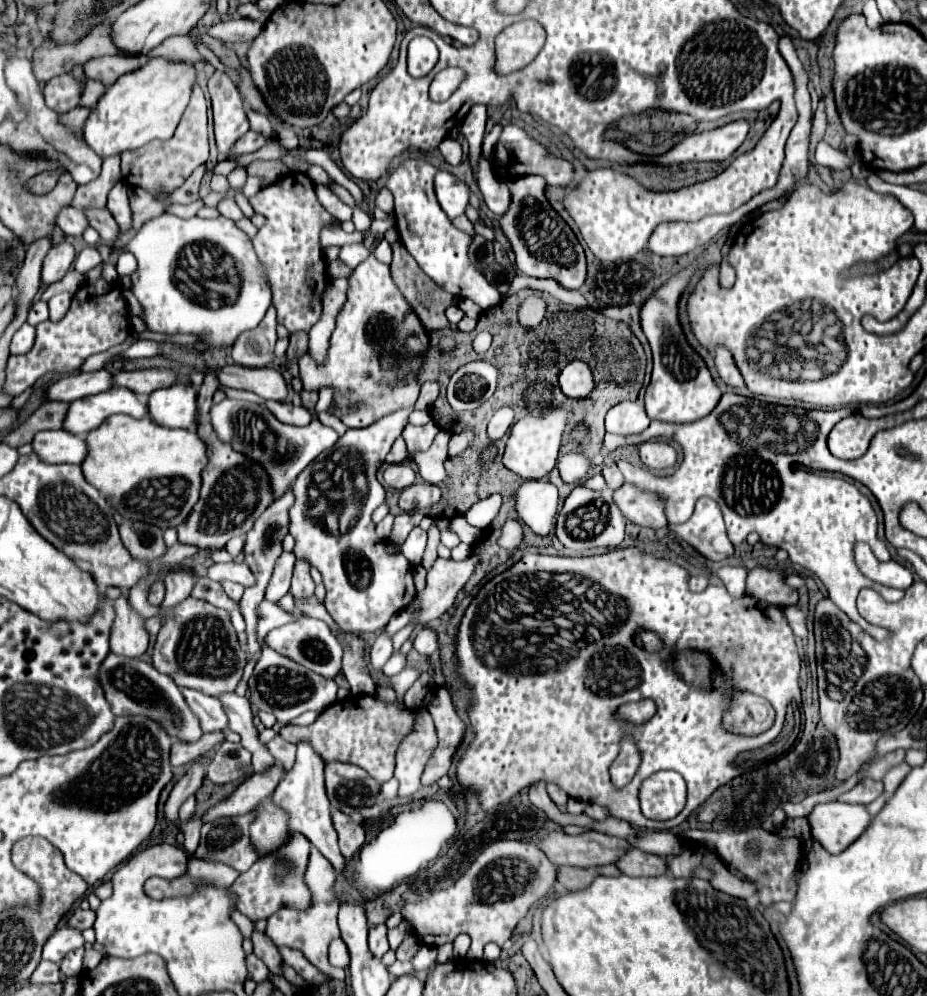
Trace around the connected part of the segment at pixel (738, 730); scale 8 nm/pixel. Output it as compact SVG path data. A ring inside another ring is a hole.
M733 690L729 710L723 714L723 728L737 736L759 736L773 726L773 706L751 692Z

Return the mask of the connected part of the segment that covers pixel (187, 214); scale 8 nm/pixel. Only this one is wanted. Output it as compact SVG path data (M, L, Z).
M197 200L197 202L193 202L193 204L187 204L187 206L173 204L173 206L169 206L169 208L167 208L167 212L175 214L175 216L179 216L179 218L193 218L201 206L203 206L203 204L201 204L199 200Z

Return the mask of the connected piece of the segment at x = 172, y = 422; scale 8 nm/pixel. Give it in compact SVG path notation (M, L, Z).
M173 384L147 398L147 412L155 424L165 428L195 428L197 390L191 384Z

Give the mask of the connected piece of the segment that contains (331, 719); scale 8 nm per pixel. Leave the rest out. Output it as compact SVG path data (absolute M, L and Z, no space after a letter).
M349 696L347 700L331 704L323 710L317 720L309 726L281 726L279 736L291 744L299 744L301 740L311 744L315 752L329 762L351 762L367 770L377 782L387 782L393 778L395 752L403 736L411 730L411 722L415 720L413 710L399 710L397 702L383 704L373 696Z

